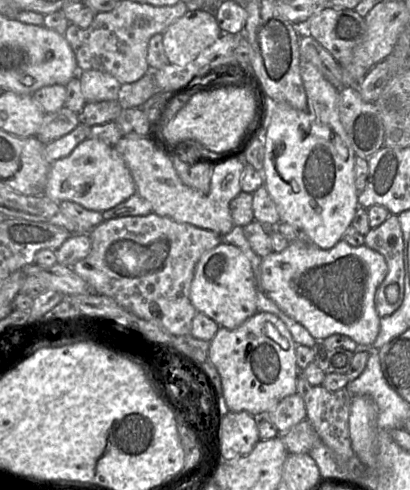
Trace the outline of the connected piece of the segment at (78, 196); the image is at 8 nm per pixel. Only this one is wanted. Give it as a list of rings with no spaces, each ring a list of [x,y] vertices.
[[[96,138],[79,143],[66,157],[53,161],[43,195],[59,204],[71,201],[87,210],[103,213],[136,194],[132,175],[114,146]]]

